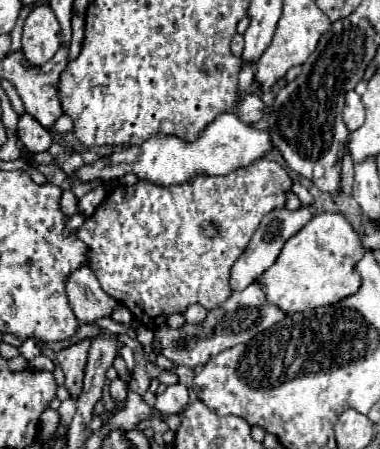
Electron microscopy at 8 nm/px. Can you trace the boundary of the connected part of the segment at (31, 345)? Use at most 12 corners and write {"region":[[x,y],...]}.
{"region":[[35,339],[21,345],[21,355],[31,361],[41,353],[41,345]]}

